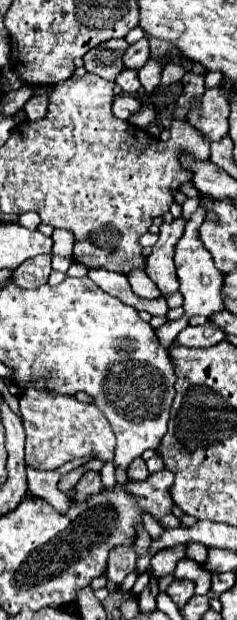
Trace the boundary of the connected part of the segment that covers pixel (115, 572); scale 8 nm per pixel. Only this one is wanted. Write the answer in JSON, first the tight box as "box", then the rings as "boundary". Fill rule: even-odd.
{"box":[106,547,136,585],"boundary":[[[116,547],[110,551],[108,557],[108,569],[106,569],[106,577],[108,581],[112,581],[114,585],[120,585],[124,581],[124,577],[134,571],[136,565],[136,553],[134,547]]]}

